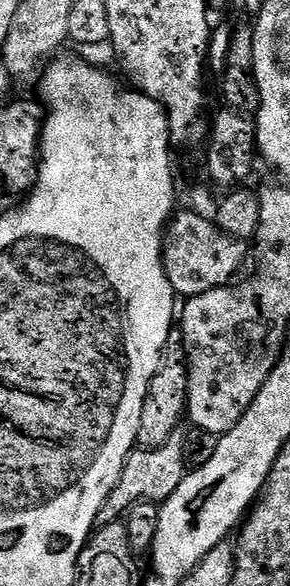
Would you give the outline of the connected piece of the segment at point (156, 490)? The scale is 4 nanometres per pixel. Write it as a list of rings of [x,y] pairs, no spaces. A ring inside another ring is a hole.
[[[183,435],[172,436],[170,442],[166,442],[160,448],[137,447],[124,459],[124,469],[114,490],[110,490],[110,498],[106,498],[106,502],[102,502],[102,510],[98,510],[96,528],[117,523],[118,518],[123,517],[136,504],[168,500],[170,494],[174,494],[174,490],[178,490],[185,475]]]

